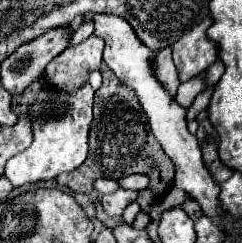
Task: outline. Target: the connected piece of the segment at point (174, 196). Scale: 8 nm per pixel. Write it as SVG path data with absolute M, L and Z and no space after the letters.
M175 187L175 190L170 190L170 192L166 194L166 198L162 198L160 202L156 202L156 204L150 208L148 214L152 216L154 222L158 222L160 216L162 216L162 212L172 210L172 208L178 208L178 206L184 204L184 200L190 200L190 198L192 198L190 194L186 194L186 192L182 192L182 189Z

